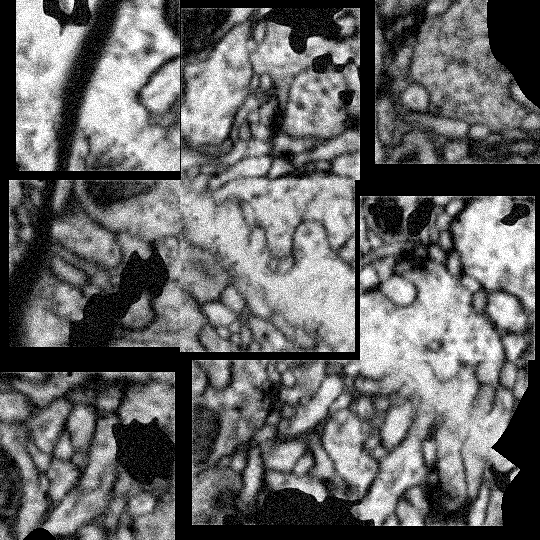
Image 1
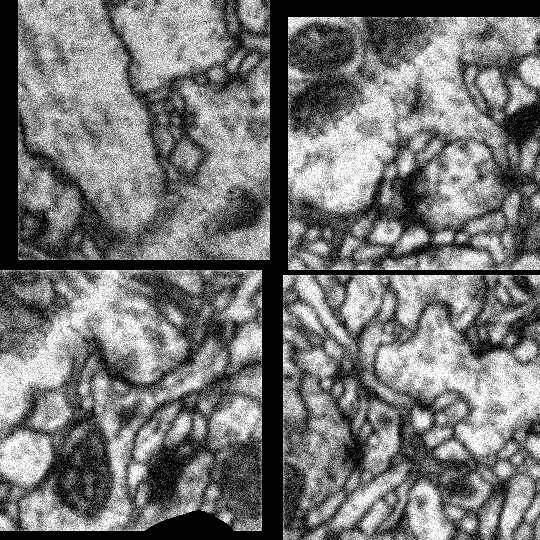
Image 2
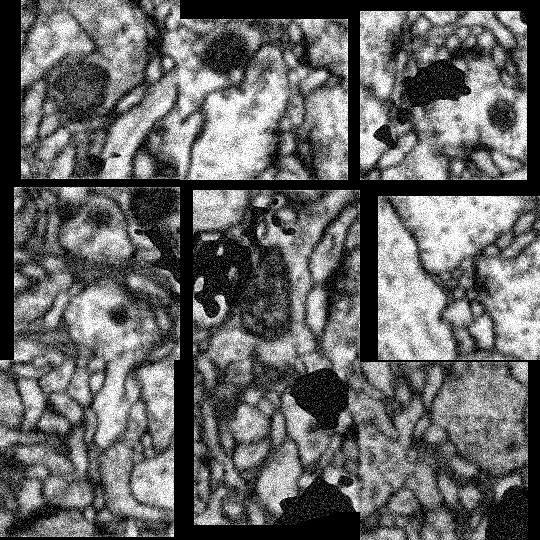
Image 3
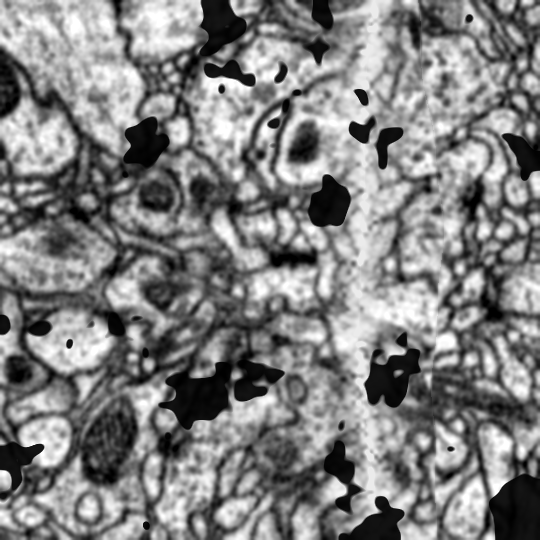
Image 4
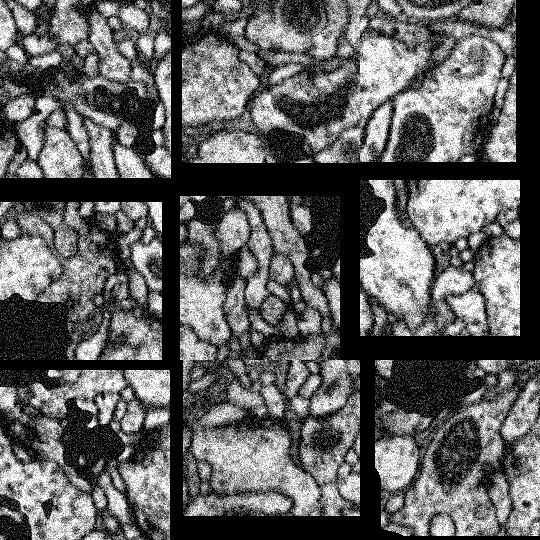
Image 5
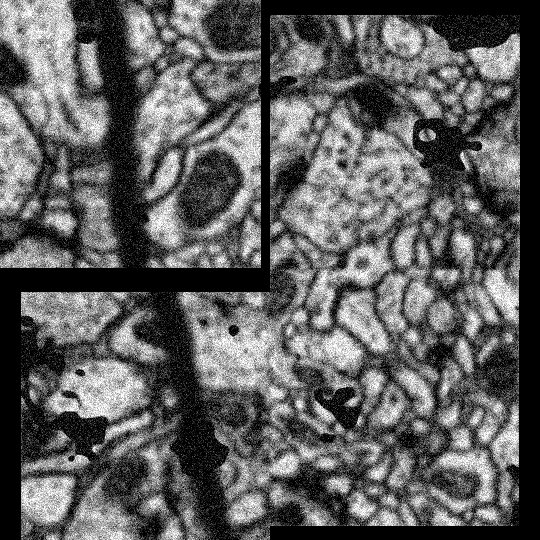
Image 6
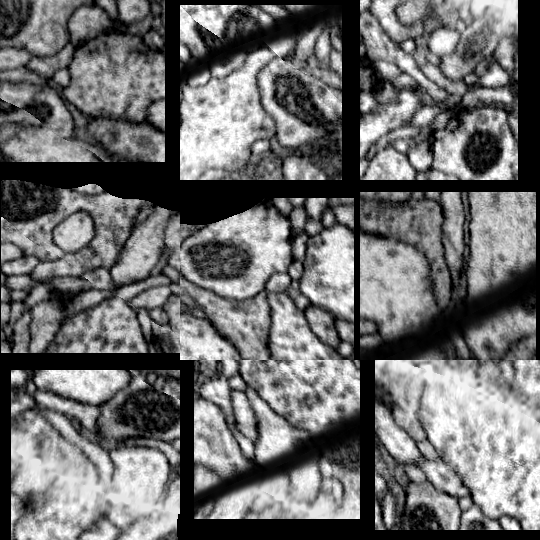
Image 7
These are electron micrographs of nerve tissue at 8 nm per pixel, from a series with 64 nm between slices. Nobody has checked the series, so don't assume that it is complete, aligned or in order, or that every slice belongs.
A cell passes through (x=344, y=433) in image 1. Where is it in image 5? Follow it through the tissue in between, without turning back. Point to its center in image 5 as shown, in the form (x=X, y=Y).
(x=61, y=162)

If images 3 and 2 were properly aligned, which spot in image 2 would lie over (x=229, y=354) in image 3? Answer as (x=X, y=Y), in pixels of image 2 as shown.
(x=38, y=516)

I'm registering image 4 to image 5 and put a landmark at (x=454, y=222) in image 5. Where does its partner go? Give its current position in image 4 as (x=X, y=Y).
(x=163, y=46)

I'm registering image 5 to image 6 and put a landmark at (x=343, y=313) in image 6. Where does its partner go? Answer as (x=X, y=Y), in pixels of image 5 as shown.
(x=189, y=317)

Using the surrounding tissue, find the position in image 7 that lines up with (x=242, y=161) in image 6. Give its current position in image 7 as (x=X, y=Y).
(x=219, y=22)

